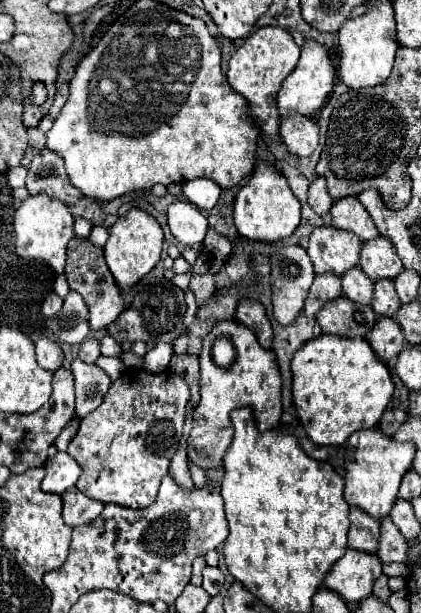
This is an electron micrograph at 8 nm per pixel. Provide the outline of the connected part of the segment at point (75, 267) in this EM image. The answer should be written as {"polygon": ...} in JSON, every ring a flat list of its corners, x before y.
{"polygon":[[72,239,70,247,68,247,68,261,66,261,66,277,68,277,68,285,72,291,78,291,88,309,90,309,90,329,92,331,102,331,106,329,112,321,116,321,116,317,124,311,124,301,120,295,120,289,116,287,116,281,112,279,112,273,104,261,102,249,94,247,88,243,88,239]]}

